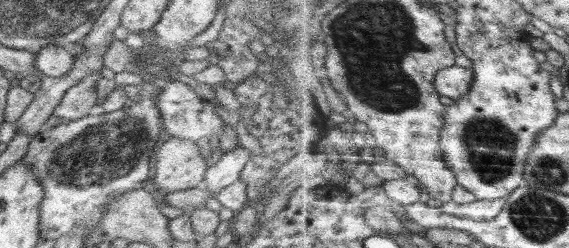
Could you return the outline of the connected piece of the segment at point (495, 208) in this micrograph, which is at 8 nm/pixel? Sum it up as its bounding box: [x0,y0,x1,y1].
[441,198,509,221]

